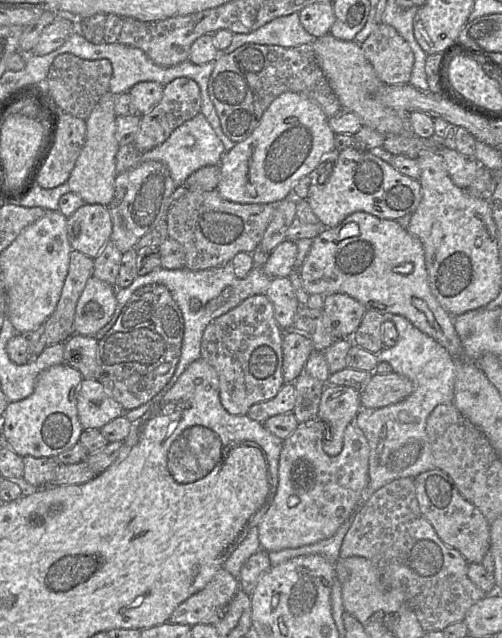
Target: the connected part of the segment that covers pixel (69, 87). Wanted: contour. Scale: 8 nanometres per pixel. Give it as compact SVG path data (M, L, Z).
M71 53L58 55L52 62L45 87L60 110L86 120L101 97L109 91L112 65L107 59L84 60Z

